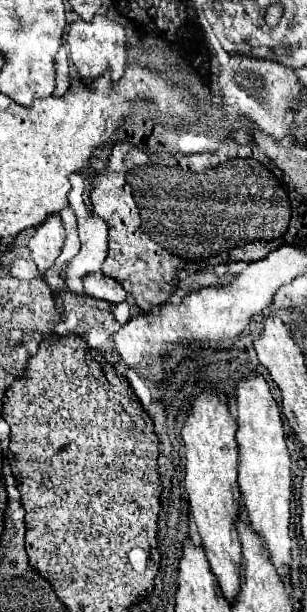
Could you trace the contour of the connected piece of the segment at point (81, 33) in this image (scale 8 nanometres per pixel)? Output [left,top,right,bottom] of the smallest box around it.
[66,16,126,86]

